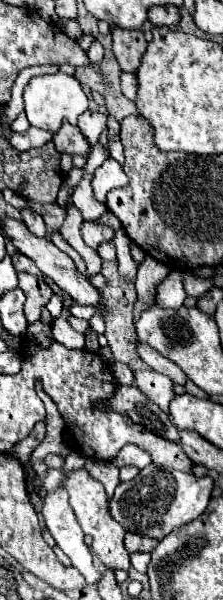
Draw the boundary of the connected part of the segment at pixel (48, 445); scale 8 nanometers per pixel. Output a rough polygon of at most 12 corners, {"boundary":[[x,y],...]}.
{"boundary":[[42,388],[36,391],[47,409],[47,437],[33,451],[29,463],[43,481],[49,453],[69,455],[65,425],[55,401]]}

